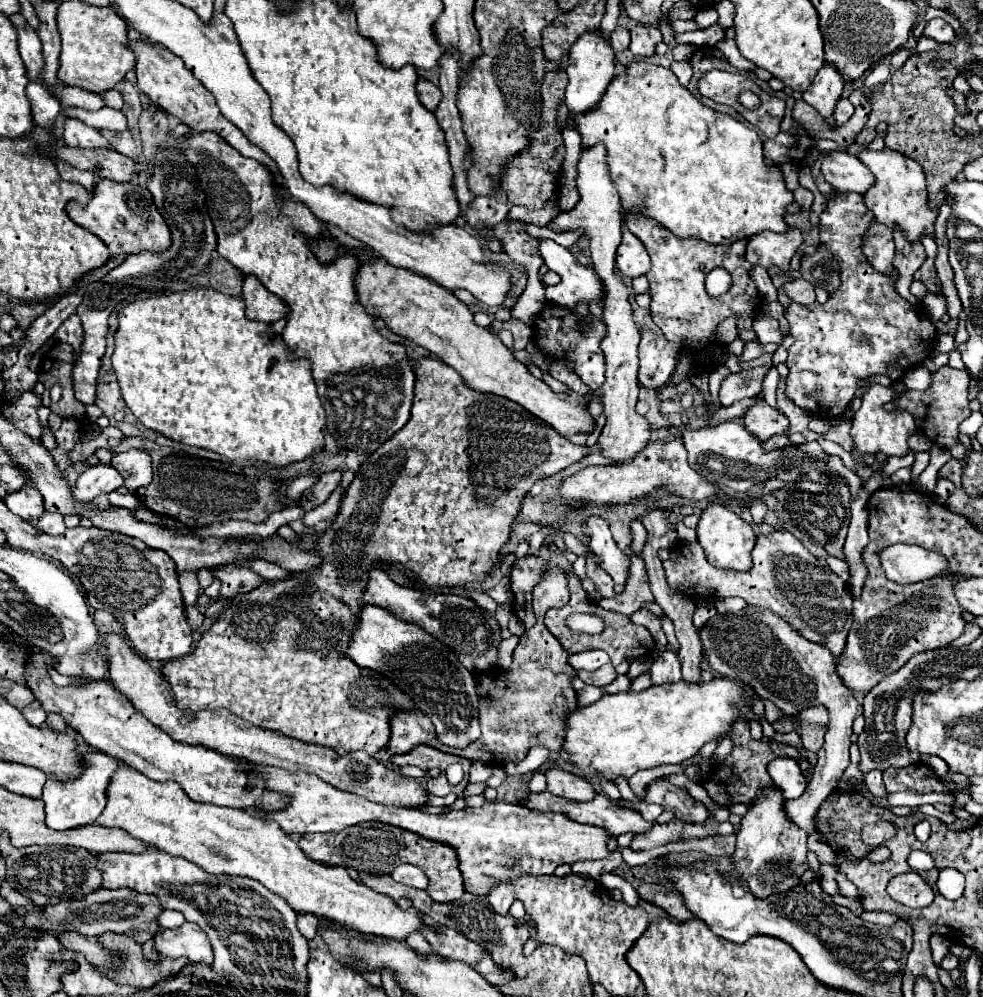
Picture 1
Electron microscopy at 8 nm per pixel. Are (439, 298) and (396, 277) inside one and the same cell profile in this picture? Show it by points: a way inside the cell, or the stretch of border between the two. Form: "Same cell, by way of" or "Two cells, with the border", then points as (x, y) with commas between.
Same cell, by way of (437, 300), (416, 297)

